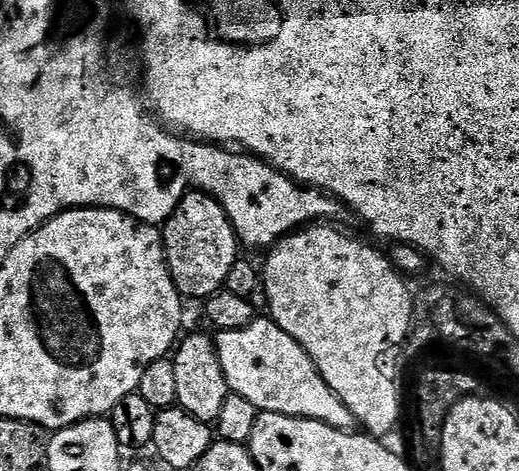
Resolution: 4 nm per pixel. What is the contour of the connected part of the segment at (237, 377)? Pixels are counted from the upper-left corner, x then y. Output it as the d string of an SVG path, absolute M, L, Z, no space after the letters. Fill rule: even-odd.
M256 319L249 327L222 331L214 338L219 362L231 393L239 393L264 413L304 417L348 431L356 428L354 415L325 383L309 355L282 327L270 319Z

